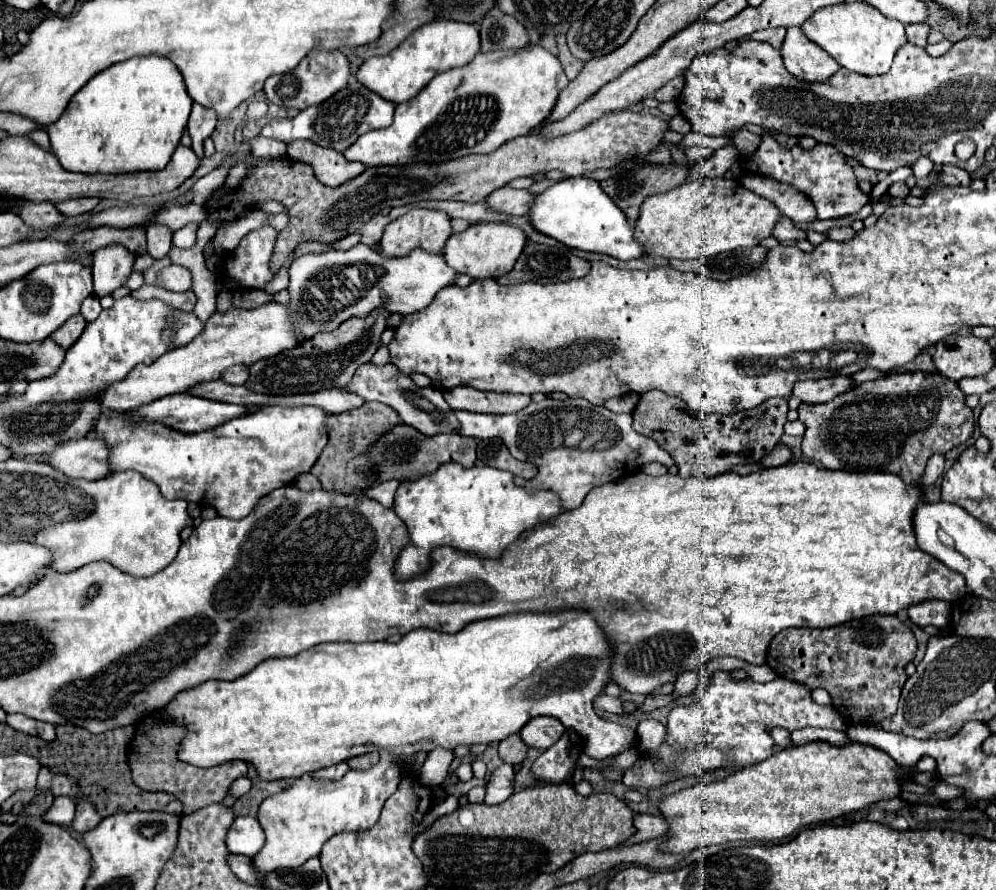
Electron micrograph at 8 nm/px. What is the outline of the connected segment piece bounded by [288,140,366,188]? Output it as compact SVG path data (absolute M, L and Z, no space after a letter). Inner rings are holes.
M294 140L294 144L288 144L288 156L312 166L318 182L330 188L342 186L366 170L360 162L348 162L340 152L322 148L308 140Z

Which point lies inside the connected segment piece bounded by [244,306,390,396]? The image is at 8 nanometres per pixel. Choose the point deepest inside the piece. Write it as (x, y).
(329, 359)

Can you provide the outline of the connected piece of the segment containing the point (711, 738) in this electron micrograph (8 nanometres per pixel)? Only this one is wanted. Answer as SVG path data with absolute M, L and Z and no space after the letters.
M728 672L714 674L708 690L694 706L674 706L666 726L670 744L694 750L694 754L678 762L678 772L684 776L700 776L728 766L752 766L766 760L774 746L768 730L774 726L790 732L806 726L846 730L834 708L814 704L810 692L798 688L798 684L786 684L786 680L778 678L766 684L752 680L732 682Z

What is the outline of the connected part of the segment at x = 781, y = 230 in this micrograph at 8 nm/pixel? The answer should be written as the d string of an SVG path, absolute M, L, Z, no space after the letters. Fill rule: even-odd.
M782 216L776 224L776 230L772 232L772 236L776 240L802 240L802 238L806 238L806 232L798 230L790 218Z

